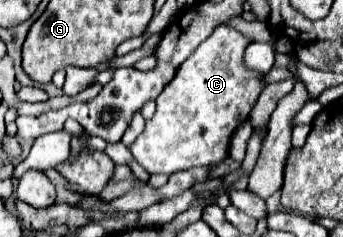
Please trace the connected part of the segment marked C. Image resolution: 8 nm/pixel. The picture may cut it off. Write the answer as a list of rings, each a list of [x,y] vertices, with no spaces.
[[[218,26],[208,40],[204,40],[190,58],[178,68],[174,80],[162,90],[156,98],[156,114],[150,122],[146,122],[146,130],[132,144],[130,152],[134,160],[148,174],[174,174],[178,170],[188,170],[196,166],[218,166],[226,160],[230,150],[230,138],[236,128],[248,120],[250,108],[254,108],[254,100],[258,100],[262,92],[262,72],[254,72],[244,64],[244,50],[250,40],[230,26]]]

